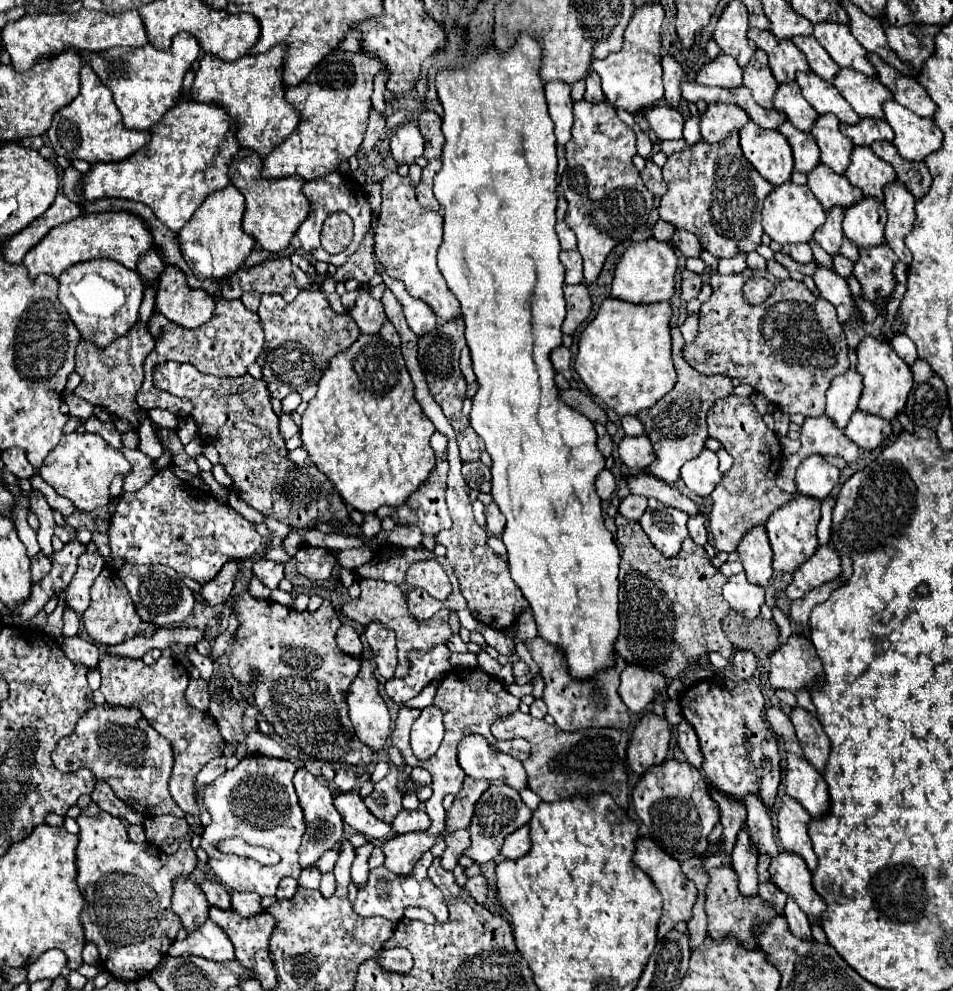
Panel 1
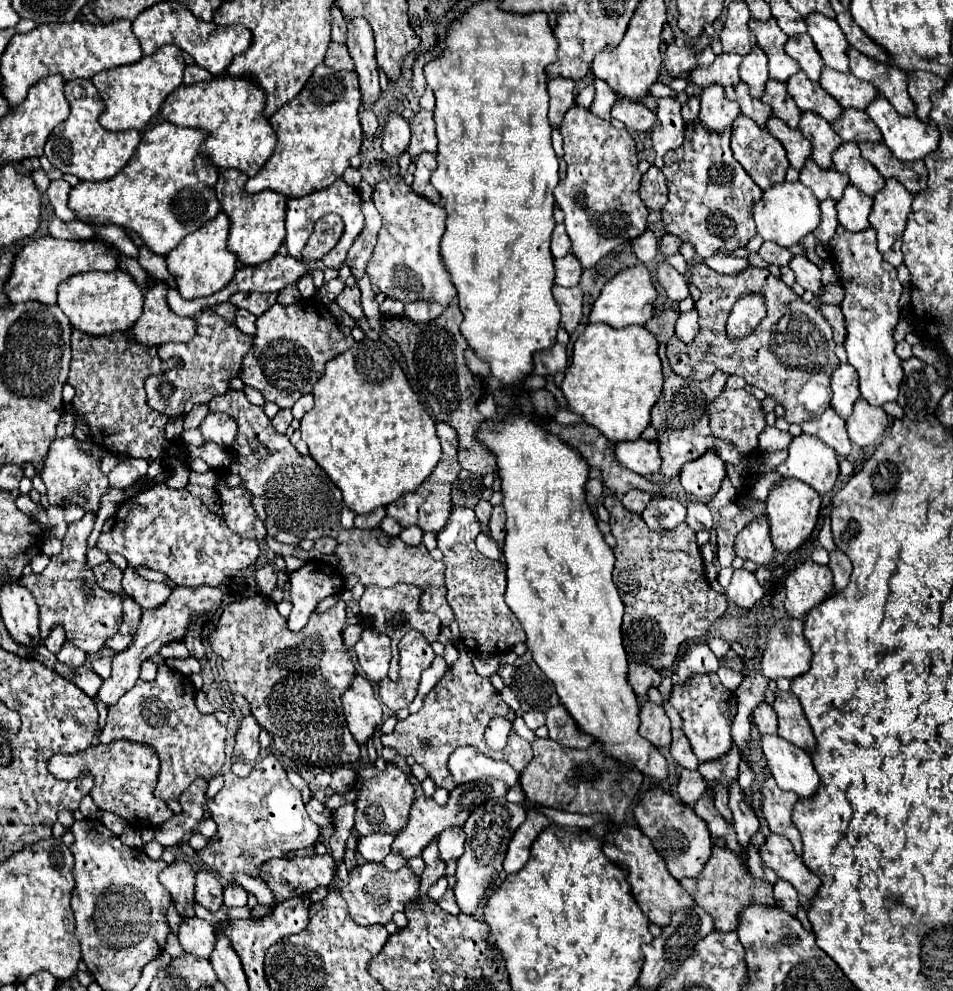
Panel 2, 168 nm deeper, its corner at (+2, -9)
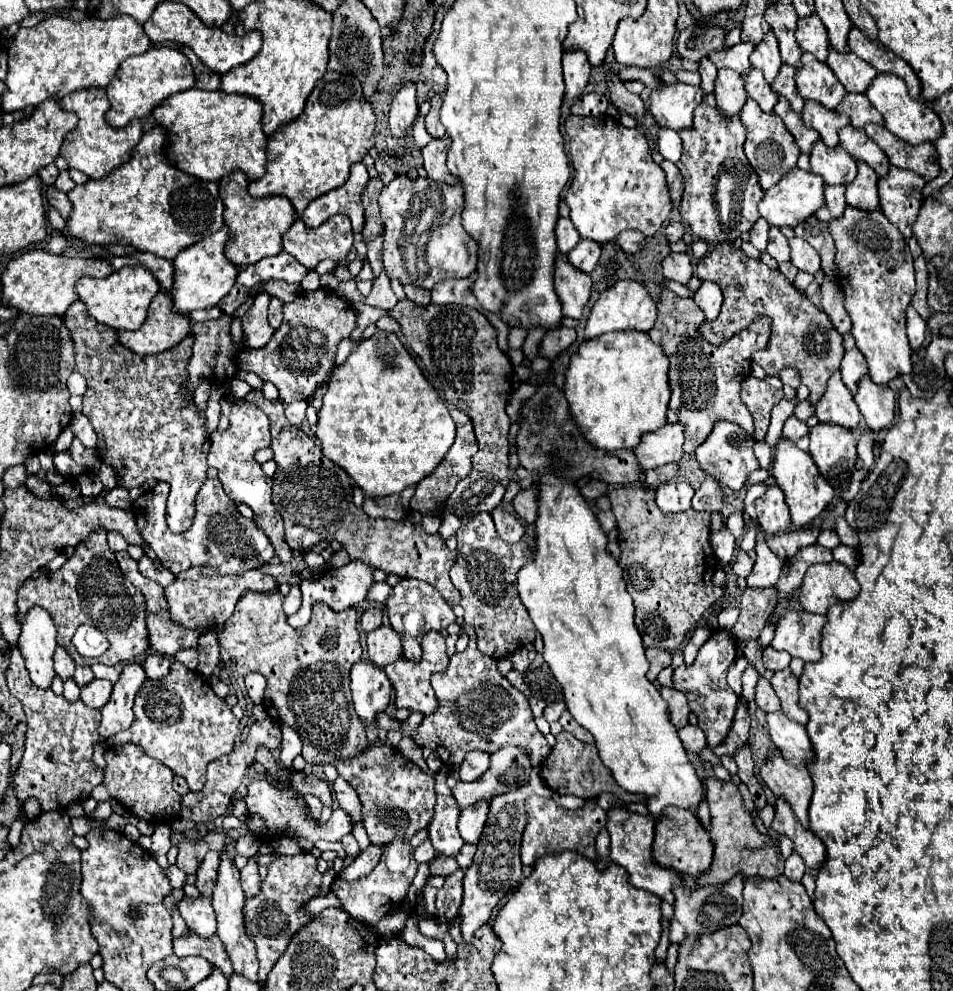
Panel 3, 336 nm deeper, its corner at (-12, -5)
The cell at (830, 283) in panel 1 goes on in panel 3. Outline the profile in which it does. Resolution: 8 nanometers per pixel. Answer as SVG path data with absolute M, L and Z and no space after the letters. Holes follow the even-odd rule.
M791 238L789 248L791 248L791 264L795 268L811 272L811 274L815 274L821 268L819 254L813 250L813 246L809 242L805 242L801 238Z

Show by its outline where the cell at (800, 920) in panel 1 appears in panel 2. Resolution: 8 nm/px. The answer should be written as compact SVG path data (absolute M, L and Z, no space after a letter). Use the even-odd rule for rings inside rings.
M777 880L773 890L775 890L777 904L781 904L781 908L785 908L785 912L789 912L791 916L797 916L799 894L795 892L795 888L789 882L785 882L785 880Z

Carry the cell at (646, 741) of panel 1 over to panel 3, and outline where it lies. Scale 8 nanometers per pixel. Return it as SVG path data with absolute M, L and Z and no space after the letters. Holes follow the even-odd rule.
M661 688L661 696L667 700L669 704L669 714L671 714L671 722L675 724L675 728L683 728L687 724L687 716L689 716L689 704L687 698L683 696L683 692L675 690L675 688Z

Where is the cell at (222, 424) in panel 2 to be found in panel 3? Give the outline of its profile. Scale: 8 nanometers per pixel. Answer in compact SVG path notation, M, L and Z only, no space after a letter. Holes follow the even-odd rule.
M225 396L221 400L221 412L229 418L229 428L227 430L217 430L211 434L213 446L207 456L209 467L217 468L219 472L219 480L227 492L227 496L235 502L245 502L253 512L255 512L255 524L267 534L267 538L271 540L277 556L281 558L281 562L289 562L291 560L291 548L287 546L283 534L285 534L285 526L283 526L283 518L281 514L275 510L273 500L271 500L271 478L267 478L261 470L261 464L255 462L255 452L261 448L267 448L271 444L271 434L269 434L269 420L263 414L261 408L257 408L257 404L249 402L249 400L239 400L233 396Z

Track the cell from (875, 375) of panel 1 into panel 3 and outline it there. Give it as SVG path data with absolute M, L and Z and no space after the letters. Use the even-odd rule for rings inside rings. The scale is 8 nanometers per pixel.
M847 206L839 220L829 220L835 240L837 280L845 294L845 310L851 316L851 334L867 358L869 376L875 384L911 372L911 348L905 334L905 310L915 294L913 256L903 234L881 210L859 210Z

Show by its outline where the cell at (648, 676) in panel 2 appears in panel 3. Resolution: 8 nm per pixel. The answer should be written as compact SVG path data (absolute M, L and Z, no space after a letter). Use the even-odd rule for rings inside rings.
M647 648L647 660L649 660L649 672L647 672L647 678L651 682L657 680L657 674L667 668L671 664L671 654L669 652L663 652L663 648Z

